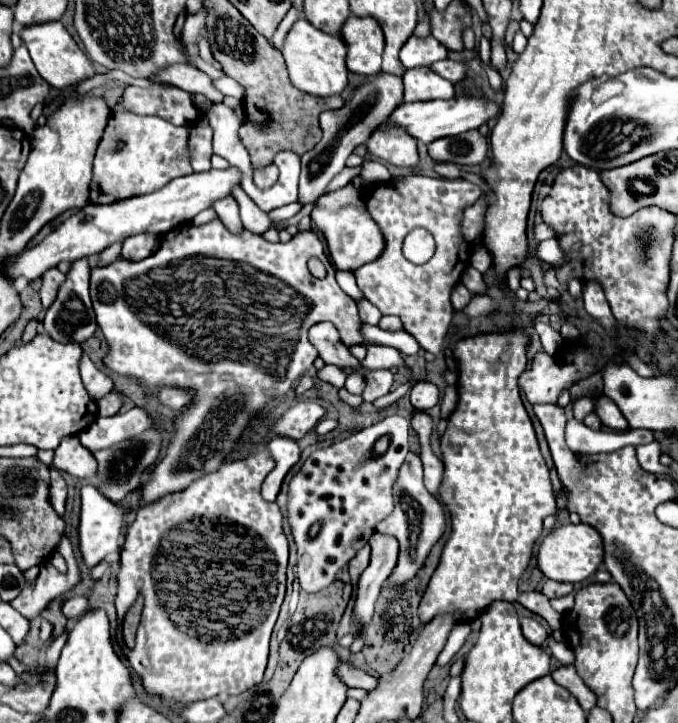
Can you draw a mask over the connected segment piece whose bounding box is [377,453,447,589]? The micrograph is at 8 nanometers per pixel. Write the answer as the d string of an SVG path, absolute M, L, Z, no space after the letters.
M415 453L407 455L407 461L401 467L399 479L395 481L393 495L395 495L393 513L377 525L379 533L393 535L399 541L399 559L397 559L393 573L389 575L389 579L385 583L385 589L397 589L403 583L411 581L413 577L417 577L419 569L425 565L425 561L429 557L429 551L443 537L443 533L447 529L445 507L423 485L423 463L421 463L419 455L415 455Z

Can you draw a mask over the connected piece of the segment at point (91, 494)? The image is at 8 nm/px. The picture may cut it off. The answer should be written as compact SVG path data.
M85 485L81 487L81 521L79 521L79 539L81 539L81 555L89 567L97 565L107 553L119 549L123 517L127 515L125 505L115 505L109 501L97 487Z

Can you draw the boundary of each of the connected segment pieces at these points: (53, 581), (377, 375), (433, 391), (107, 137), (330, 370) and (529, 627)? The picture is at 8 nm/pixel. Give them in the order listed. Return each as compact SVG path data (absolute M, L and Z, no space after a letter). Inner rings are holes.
M65 539L65 541L61 541L59 547L61 547L61 555L67 561L69 571L63 575L51 563L43 563L37 581L27 583L23 587L23 591L19 593L19 597L11 601L11 607L17 609L29 621L35 619L53 599L65 595L67 591L71 591L73 587L77 587L81 583L81 569L79 569L77 557L73 553L71 541Z
M381 369L381 371L369 373L369 377L365 377L365 381L367 381L367 387L363 391L363 401L373 403L375 399L389 393L391 383L393 383L393 373L387 369Z
M423 379L415 381L415 385L411 389L411 403L415 409L427 411L433 405L437 405L439 399L441 399L441 393L439 393L439 387L435 383L429 383Z
M109 89L105 93L107 105L113 113L109 117L109 123L105 127L93 163L91 203L113 203L117 199L157 191L171 179L189 175L193 171L187 161L187 145L185 145L189 131L175 127L165 119L139 117L135 113L123 111L119 105L121 95L123 89Z
M325 365L323 369L317 371L317 379L319 381L325 381L325 383L331 383L331 385L335 385L339 389L339 387L345 385L347 373L343 373L343 369L339 369L335 365Z
M521 619L521 629L523 629L525 639L537 647L541 647L543 641L547 639L547 629L535 619Z

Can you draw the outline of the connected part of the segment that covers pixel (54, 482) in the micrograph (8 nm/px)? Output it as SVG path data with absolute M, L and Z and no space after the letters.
M51 469L51 491L49 491L49 495L51 495L53 509L62 516L67 501L67 483L57 469Z

